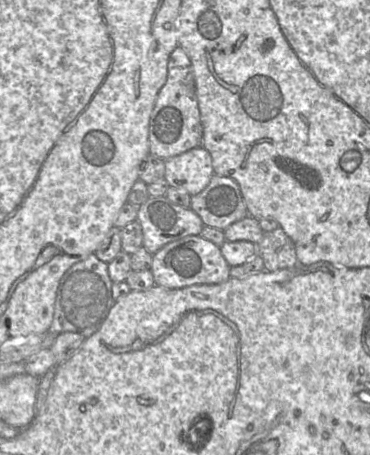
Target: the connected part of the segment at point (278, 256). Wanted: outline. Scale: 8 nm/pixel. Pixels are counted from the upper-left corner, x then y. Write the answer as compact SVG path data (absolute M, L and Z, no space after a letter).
M280 227L271 232L264 232L262 240L256 246L257 253L264 262L264 271L275 272L297 265L295 245Z

